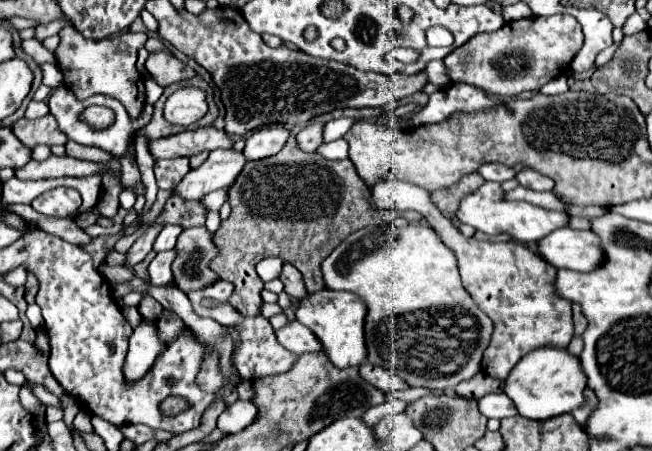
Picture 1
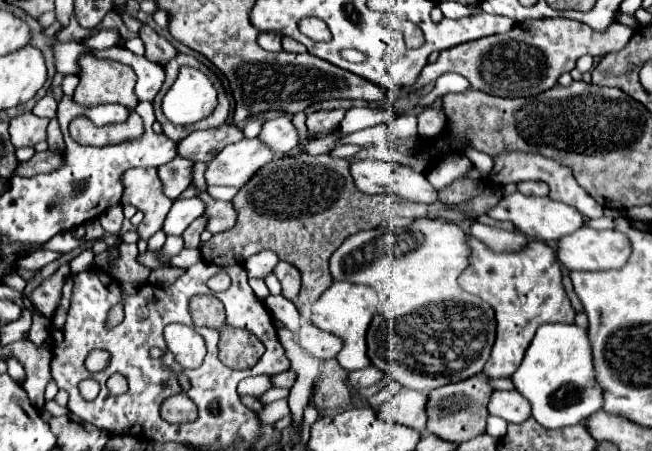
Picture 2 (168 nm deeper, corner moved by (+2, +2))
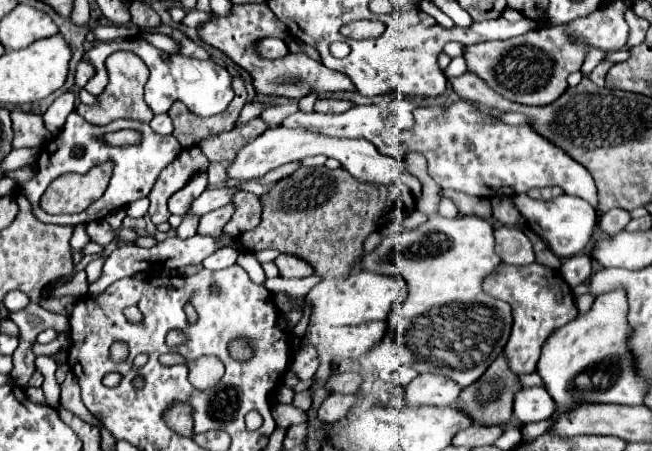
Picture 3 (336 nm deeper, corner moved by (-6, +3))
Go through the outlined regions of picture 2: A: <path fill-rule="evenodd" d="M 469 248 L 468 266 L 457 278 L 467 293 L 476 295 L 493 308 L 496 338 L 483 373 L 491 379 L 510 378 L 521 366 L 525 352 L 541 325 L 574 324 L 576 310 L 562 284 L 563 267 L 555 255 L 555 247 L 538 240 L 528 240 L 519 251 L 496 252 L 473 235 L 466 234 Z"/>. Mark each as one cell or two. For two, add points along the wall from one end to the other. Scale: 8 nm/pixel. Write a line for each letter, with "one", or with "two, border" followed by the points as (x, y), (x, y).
A: one

